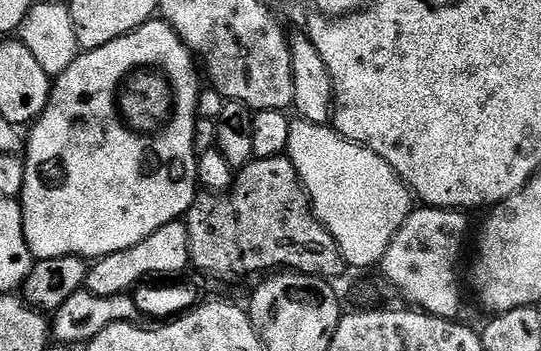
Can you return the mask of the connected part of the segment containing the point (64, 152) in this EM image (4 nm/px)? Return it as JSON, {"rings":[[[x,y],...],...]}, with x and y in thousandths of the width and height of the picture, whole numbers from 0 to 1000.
{"rings":[[[279,54],[262,71],[251,88],[244,88],[237,100],[229,100],[222,111],[214,111],[207,123],[200,123],[192,134],[177,134],[176,140],[163,140],[146,148],[144,165],[133,179],[133,191],[126,191],[126,202],[118,202],[98,234],[92,256],[92,279],[85,296],[85,313],[74,325],[70,342],[54,359],[52,387],[44,402],[44,456],[48,462],[48,484],[44,487],[44,533],[41,536],[41,558],[37,581],[41,587],[41,621],[44,624],[44,681],[52,692],[55,721],[72,744],[81,738],[104,738],[118,726],[140,726],[142,732],[157,732],[161,738],[179,738],[183,732],[198,732],[214,715],[229,715],[237,704],[251,704],[251,692],[259,692],[266,681],[274,681],[274,670],[281,670],[288,658],[296,658],[296,647],[303,647],[311,635],[342,621],[344,607],[355,590],[359,564],[370,547],[366,524],[366,450],[370,444],[359,427],[359,376],[362,373],[362,350],[366,348],[366,271],[370,262],[370,239],[366,242],[366,208],[370,219],[370,197],[362,182],[360,165],[355,160],[351,137],[331,111],[325,88],[314,71],[307,68],[298,54]]]}

